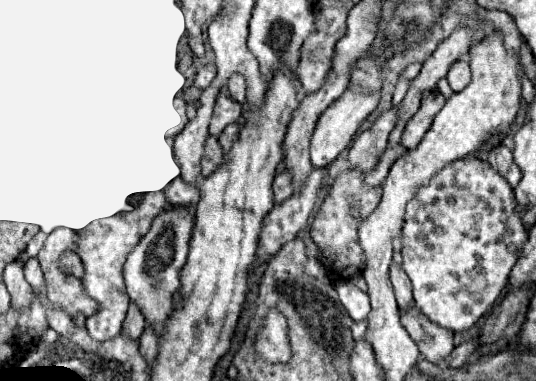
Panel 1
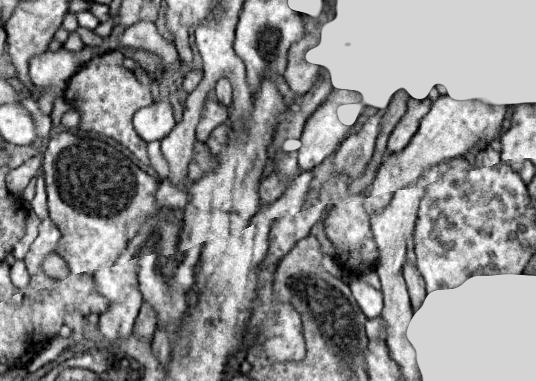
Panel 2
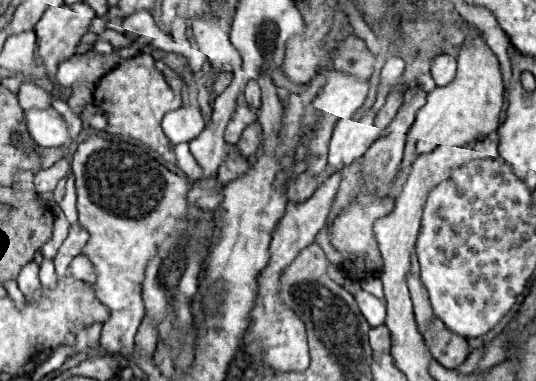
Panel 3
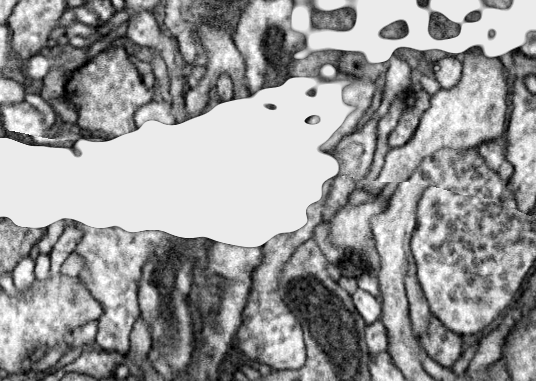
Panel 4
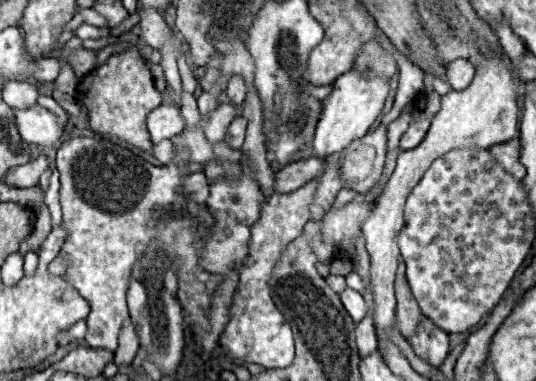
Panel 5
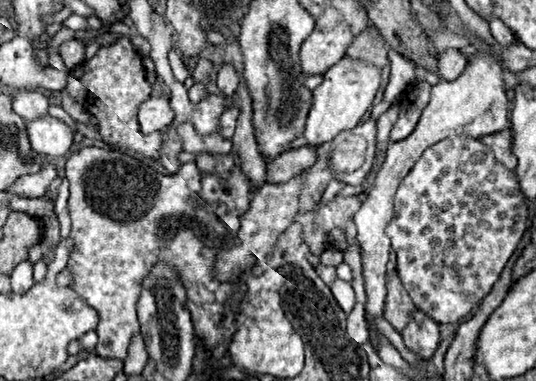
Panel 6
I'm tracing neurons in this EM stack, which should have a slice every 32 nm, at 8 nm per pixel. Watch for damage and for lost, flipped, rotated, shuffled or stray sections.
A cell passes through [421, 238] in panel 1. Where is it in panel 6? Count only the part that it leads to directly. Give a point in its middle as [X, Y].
[459, 216]

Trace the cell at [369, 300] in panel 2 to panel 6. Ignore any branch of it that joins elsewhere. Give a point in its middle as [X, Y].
[343, 293]

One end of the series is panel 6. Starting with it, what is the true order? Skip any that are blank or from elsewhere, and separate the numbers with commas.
6, 5, 4, 3, 2, 1

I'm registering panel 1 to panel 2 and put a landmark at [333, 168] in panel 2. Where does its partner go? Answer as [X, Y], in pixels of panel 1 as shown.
[346, 165]

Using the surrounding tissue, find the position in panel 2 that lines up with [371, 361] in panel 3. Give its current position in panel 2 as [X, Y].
[368, 353]

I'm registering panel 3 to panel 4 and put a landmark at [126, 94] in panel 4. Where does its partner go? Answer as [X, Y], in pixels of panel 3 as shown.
[154, 101]

